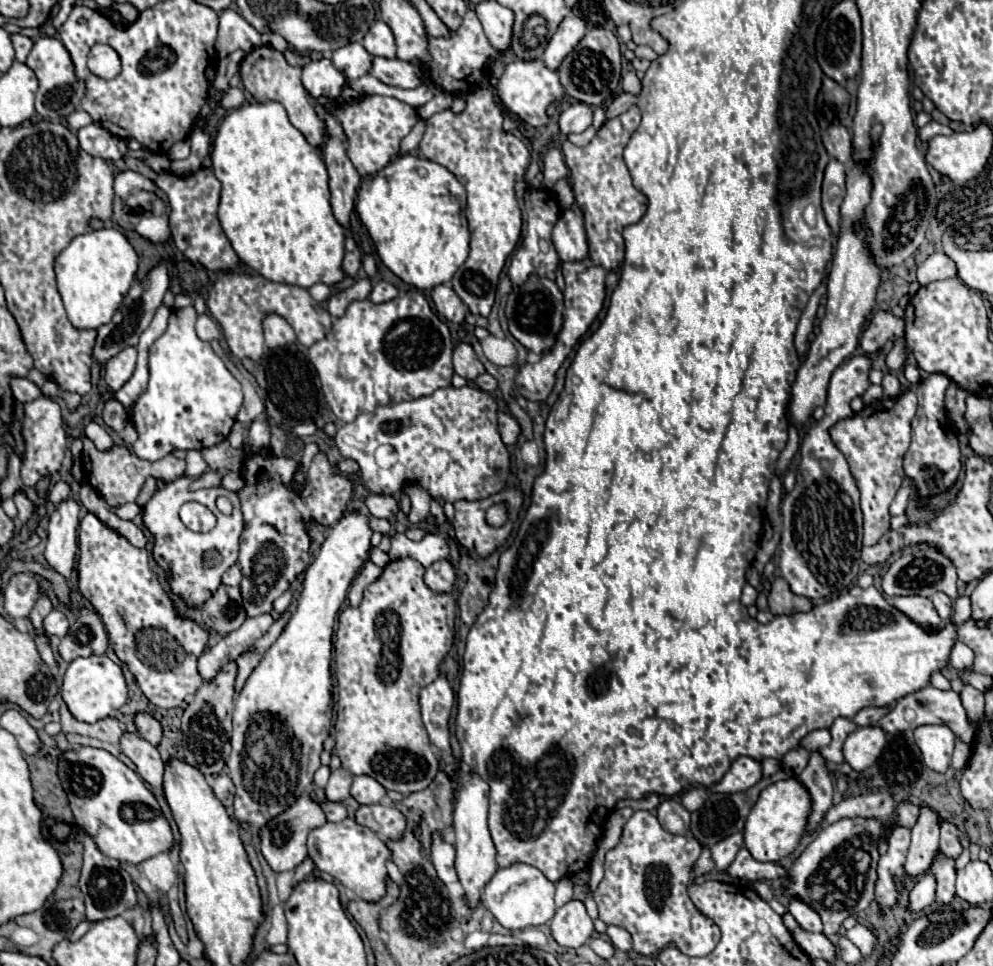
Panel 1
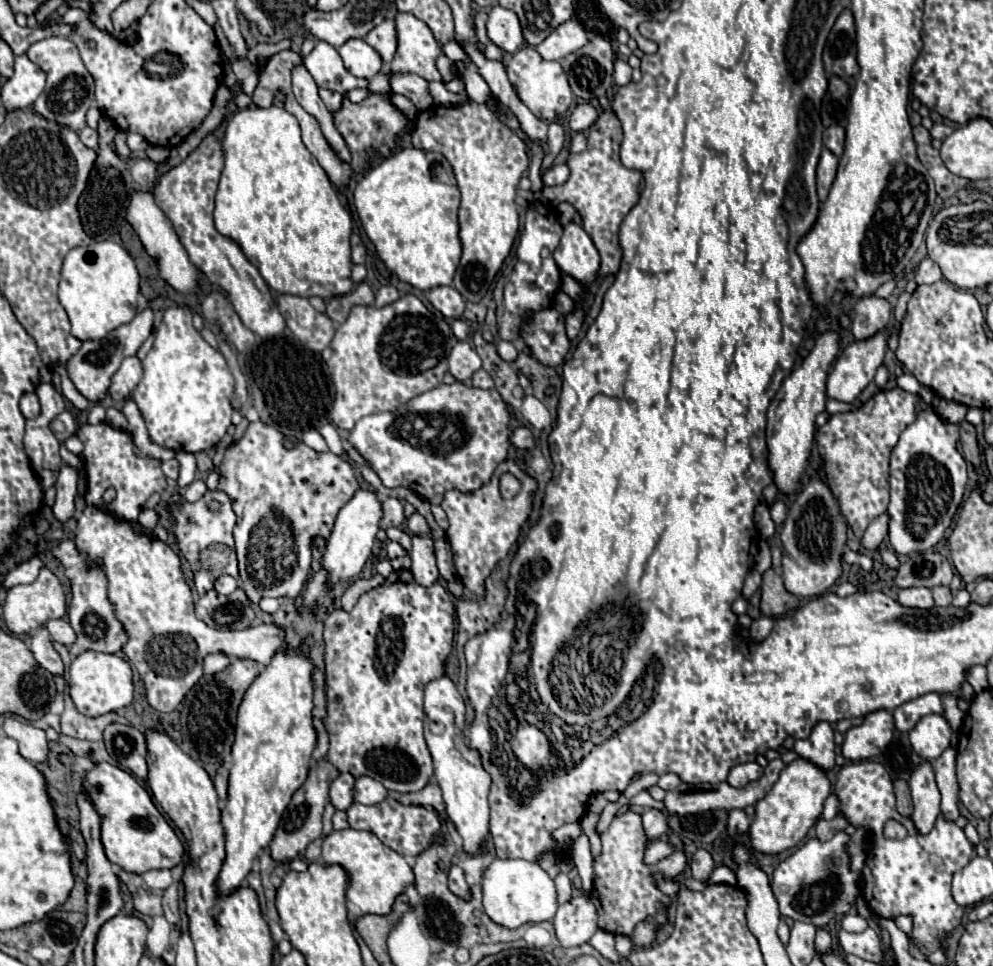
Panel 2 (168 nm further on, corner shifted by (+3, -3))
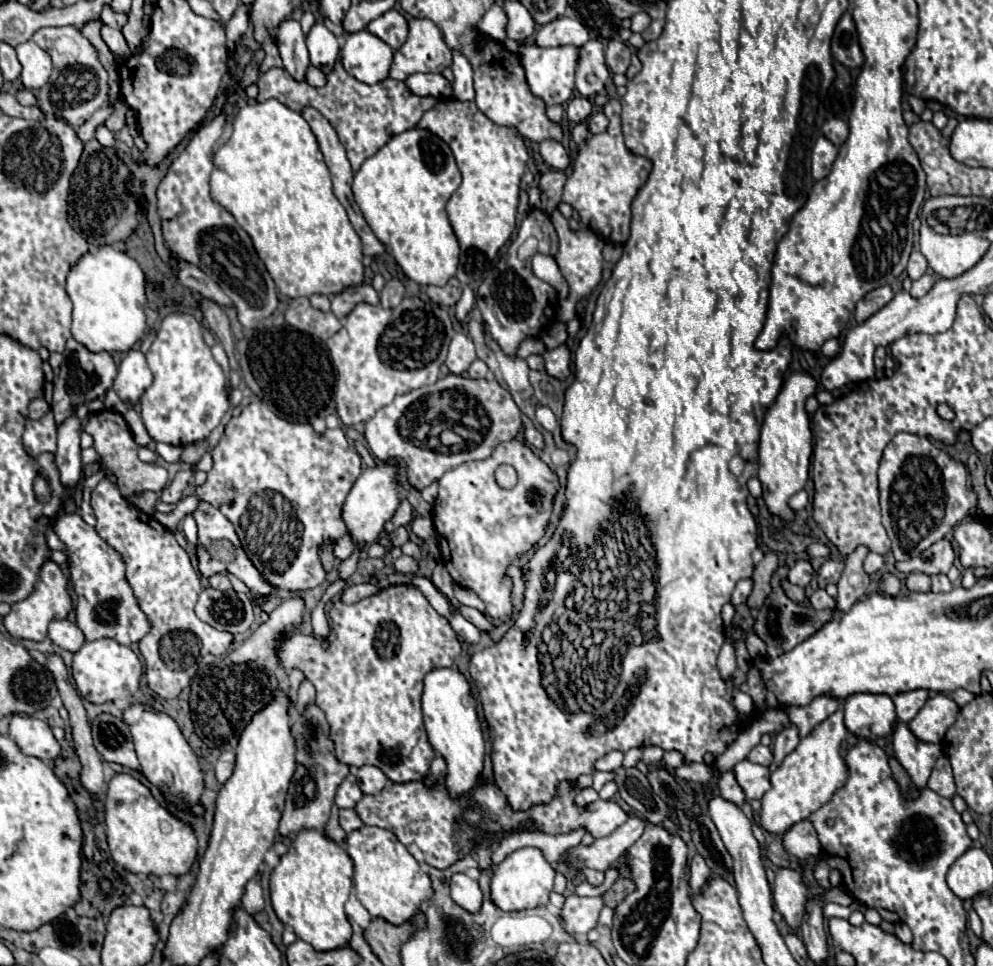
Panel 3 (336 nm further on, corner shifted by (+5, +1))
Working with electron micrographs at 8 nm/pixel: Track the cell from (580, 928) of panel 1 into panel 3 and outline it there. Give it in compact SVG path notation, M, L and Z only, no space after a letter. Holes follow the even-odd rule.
M578 895L566 897L562 909L566 929L570 933L588 933L590 929L596 927L602 907L604 907L602 897L578 897Z

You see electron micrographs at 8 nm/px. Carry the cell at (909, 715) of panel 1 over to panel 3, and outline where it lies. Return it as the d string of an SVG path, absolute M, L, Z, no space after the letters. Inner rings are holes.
M914 689L914 691L906 691L906 693L898 693L896 697L892 697L894 705L896 705L896 713L898 719L908 723L926 703L928 699L928 691L926 689Z

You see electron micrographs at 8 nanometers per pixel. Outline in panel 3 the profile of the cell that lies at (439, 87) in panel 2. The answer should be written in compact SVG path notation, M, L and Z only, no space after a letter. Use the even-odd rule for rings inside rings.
M454 49L454 97L460 101L474 101L474 85L472 85L472 67L468 59Z

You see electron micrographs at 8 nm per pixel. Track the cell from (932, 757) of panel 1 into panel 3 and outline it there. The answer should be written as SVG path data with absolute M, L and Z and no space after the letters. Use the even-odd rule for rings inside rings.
M936 693L926 701L926 705L908 723L908 727L924 743L942 743L944 733L956 721L958 709L960 707L954 703L954 699Z

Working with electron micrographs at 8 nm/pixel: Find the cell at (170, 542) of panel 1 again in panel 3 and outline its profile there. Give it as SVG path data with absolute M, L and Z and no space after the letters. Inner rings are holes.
M200 501L200 505L196 507L196 525L198 525L196 555L198 555L198 567L200 567L202 575L210 577L210 575L220 573L220 571L230 571L232 575L236 575L250 589L250 595L254 597L256 605L262 605L270 595L278 593L276 587L268 585L268 581L264 581L264 577L260 577L260 571L252 565L248 555L244 553L244 549L240 545L240 539L234 531L234 525L216 507L212 507L210 503Z

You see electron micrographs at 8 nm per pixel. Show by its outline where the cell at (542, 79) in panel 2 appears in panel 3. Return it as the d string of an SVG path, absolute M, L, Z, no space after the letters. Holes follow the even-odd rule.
M522 43L516 51L522 57L524 69L526 69L526 81L530 85L530 91L544 99L546 105L566 105L574 95L574 73L576 73L576 61L580 59L580 47L564 45L556 49L542 49L534 43Z

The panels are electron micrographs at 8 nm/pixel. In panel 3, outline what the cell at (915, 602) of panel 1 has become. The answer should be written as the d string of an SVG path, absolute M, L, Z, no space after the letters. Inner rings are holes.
M910 573L906 577L906 587L910 591L930 591L930 577L926 573Z

